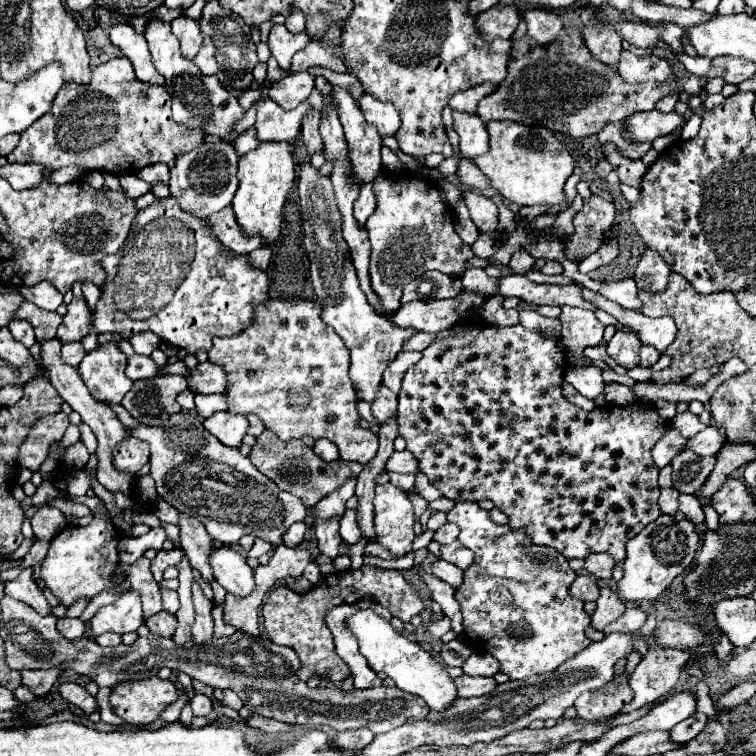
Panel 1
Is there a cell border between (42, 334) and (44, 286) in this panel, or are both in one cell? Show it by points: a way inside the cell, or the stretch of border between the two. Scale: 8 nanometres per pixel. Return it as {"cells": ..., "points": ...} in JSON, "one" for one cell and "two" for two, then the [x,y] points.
{"cells":"two","points":[[25,300],[29,301],[30,303],[33,303],[34,305],[37,305],[38,307],[40,307],[40,309],[45,309],[46,311],[57,311]]}

